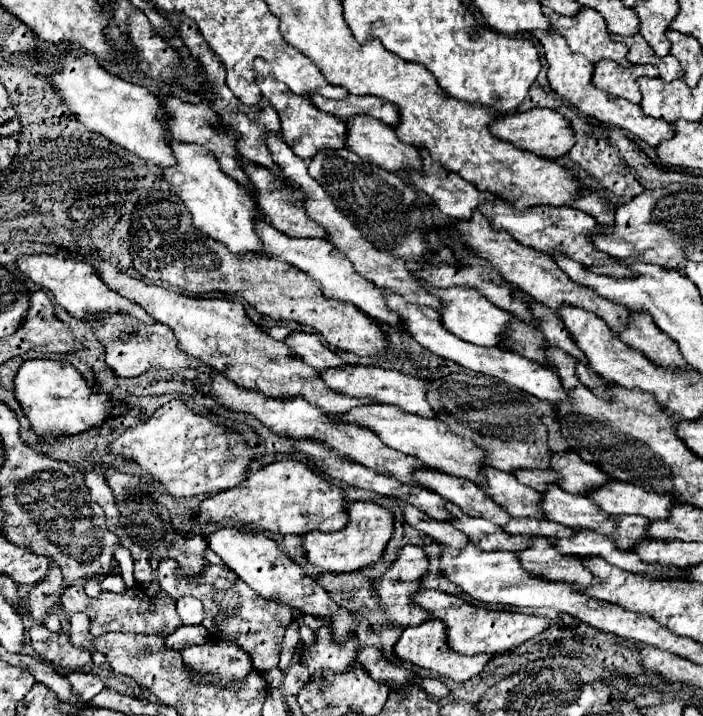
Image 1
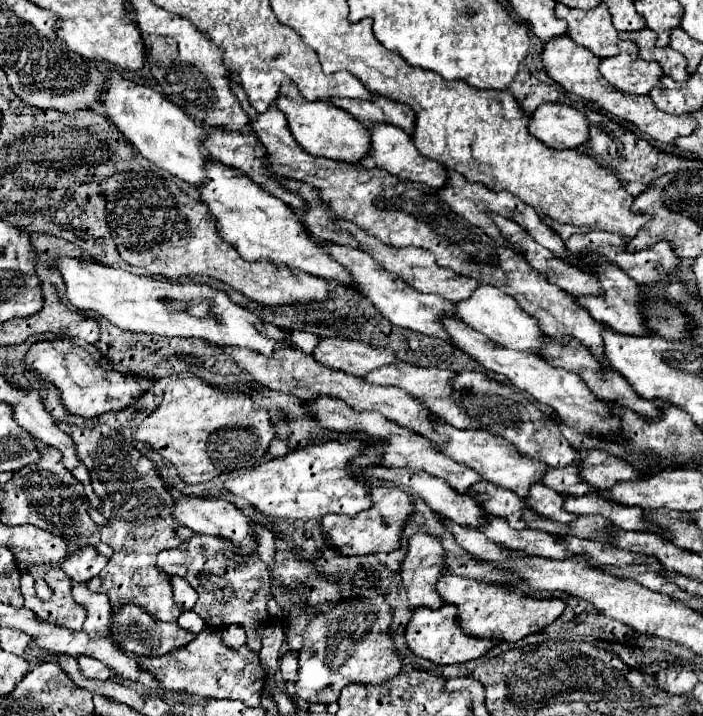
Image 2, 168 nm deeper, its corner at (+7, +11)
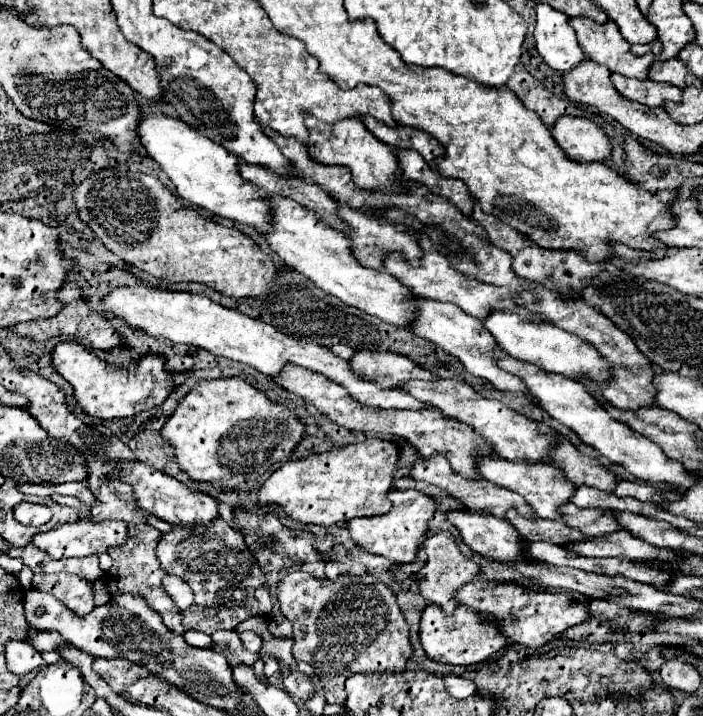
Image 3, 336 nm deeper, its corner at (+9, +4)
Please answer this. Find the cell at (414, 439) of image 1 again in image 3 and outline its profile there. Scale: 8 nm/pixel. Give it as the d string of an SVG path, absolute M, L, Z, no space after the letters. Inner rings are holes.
M490 454L490 456L482 456L478 460L476 470L482 478L486 478L502 488L518 492L522 498L526 498L526 502L530 504L534 514L540 518L546 518L546 520L560 520L560 514L556 512L556 508L560 504L566 504L574 492L574 484L570 480L566 480L564 472L560 468L556 468L554 464L546 464L546 462L512 462L512 460L500 458L496 454Z

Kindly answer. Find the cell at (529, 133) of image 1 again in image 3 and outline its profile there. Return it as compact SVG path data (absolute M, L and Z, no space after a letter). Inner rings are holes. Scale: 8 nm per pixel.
M560 116L552 126L552 138L576 162L602 162L610 156L608 136L588 118Z

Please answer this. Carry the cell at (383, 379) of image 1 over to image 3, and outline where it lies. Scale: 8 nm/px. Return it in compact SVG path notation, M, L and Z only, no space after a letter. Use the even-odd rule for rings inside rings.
M406 380L406 384L400 384L404 392L410 392L416 400L422 400L424 404L430 404L438 410L442 410L446 416L458 418L460 422L466 422L474 428L478 436L482 436L488 444L494 446L494 452L506 460L530 460L530 462L548 462L550 446L554 444L554 436L550 434L538 434L536 422L518 414L516 410L510 410L498 400L488 400L480 396L470 384L460 380Z

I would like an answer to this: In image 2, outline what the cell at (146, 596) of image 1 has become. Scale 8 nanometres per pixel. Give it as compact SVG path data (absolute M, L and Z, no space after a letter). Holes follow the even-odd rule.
M56 421L56 425L76 443L76 455L88 467L94 493L100 497L98 511L110 523L100 529L100 537L114 549L114 555L104 569L106 573L88 581L88 587L106 593L114 611L126 603L134 603L148 609L156 621L176 621L184 609L174 603L170 577L156 567L156 555L162 549L178 547L180 539L174 533L174 517L170 515L172 497L168 489L164 489L158 469L146 455L124 443L124 439L104 423L98 423L92 429L66 425L62 421Z

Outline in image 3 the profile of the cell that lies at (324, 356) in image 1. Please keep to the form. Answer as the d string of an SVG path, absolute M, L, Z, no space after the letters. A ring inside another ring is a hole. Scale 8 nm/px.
M358 350L350 360L350 368L364 380L374 380L380 388L392 388L404 380L436 380L434 374L414 364L410 358L394 352L370 352Z

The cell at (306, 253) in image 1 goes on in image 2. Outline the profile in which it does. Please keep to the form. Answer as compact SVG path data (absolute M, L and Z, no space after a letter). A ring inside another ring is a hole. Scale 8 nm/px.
M320 243L324 245L324 249L328 249L332 253L332 257L336 257L336 261L340 261L340 265L344 265L356 283L356 289L360 293L364 293L372 305L386 317L390 319L392 325L398 327L406 327L412 331L418 331L422 335L430 335L430 337L438 337L442 341L450 343L450 335L446 333L442 319L444 317L456 317L456 305L444 297L432 295L432 293L420 293L416 289L412 289L410 285L404 285L404 281L394 275L388 273L382 265L378 265L366 251L358 251L358 249L346 249L344 245L332 245L332 243Z

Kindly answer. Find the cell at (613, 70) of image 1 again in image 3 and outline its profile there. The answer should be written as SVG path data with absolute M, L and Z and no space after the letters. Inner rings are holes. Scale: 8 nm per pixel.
M612 74L610 76L614 88L628 100L640 102L644 106L662 106L666 100L680 102L682 90L674 88L670 84L654 82L654 80L638 80L638 78L626 78L622 74Z

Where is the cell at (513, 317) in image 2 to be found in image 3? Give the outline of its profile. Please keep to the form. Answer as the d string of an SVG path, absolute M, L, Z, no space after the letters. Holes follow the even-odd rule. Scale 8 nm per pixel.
M496 310L496 312L490 312L486 318L482 318L482 326L486 326L486 330L494 336L496 344L506 354L510 354L516 360L536 364L538 368L542 368L546 372L564 374L574 380L578 376L588 376L596 384L604 382L608 376L610 364L588 342L580 340L578 336L574 336L570 332L560 330L558 326L554 326L550 322L520 318L516 312L510 312L510 310Z

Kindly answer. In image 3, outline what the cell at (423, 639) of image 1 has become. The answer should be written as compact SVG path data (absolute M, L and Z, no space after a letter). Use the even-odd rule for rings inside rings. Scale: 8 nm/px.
M430 604L422 612L420 620L420 644L426 656L440 664L458 664L458 666L472 666L478 662L488 660L494 652L506 646L506 638L494 628L494 622L484 620L480 614L458 606L454 614L444 616L436 604Z

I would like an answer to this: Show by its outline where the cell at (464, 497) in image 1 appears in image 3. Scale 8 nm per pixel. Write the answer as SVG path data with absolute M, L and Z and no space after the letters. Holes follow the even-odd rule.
M510 508L504 516L526 542L534 542L534 540L546 540L552 544L568 544L568 542L576 542L576 540L584 540L586 536L570 526L566 526L560 520L542 520L542 518L526 518L522 514L518 514L514 508Z

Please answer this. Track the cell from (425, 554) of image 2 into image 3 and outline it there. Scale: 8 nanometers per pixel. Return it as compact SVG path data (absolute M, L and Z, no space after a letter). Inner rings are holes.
M440 532L440 534L430 536L424 542L424 552L426 552L428 560L424 562L424 566L418 572L418 592L422 592L422 598L428 604L438 604L442 608L442 612L450 614L456 608L454 592L462 584L470 582L478 574L478 566L472 560L468 560L468 558L462 556L462 552L458 550L456 540L454 540L454 536L450 532Z

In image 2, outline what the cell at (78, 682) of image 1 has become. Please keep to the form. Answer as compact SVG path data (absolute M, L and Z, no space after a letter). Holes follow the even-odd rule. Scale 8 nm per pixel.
M78 657L78 663L80 663L80 669L86 677L98 679L98 681L110 679L110 667L104 665L102 661L98 661L94 657Z

